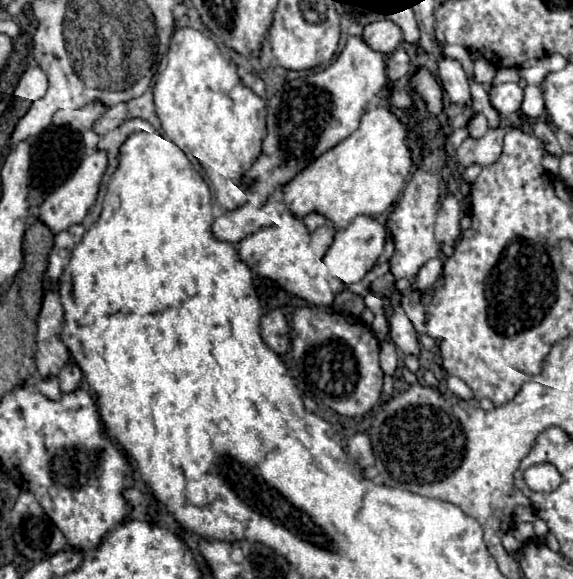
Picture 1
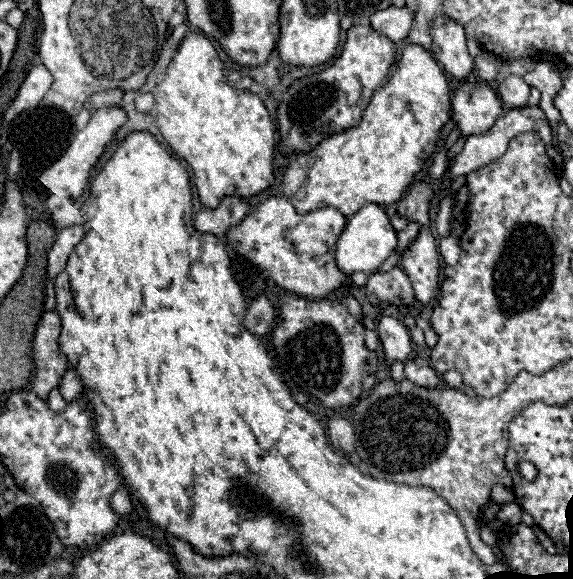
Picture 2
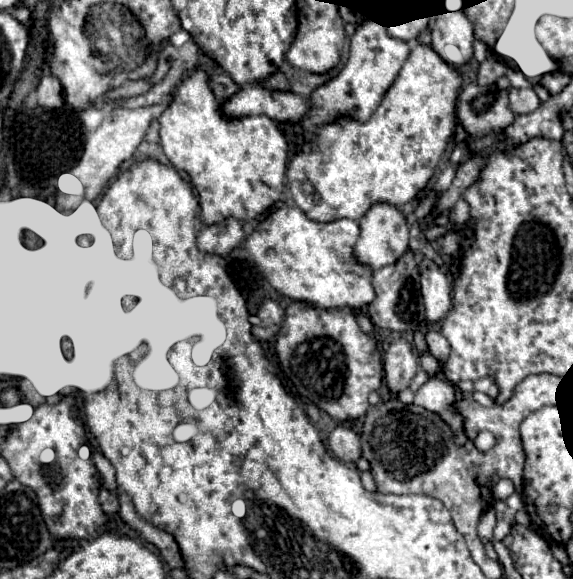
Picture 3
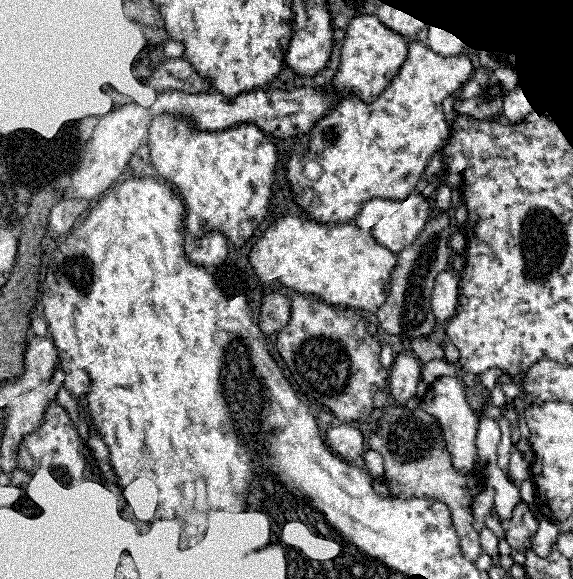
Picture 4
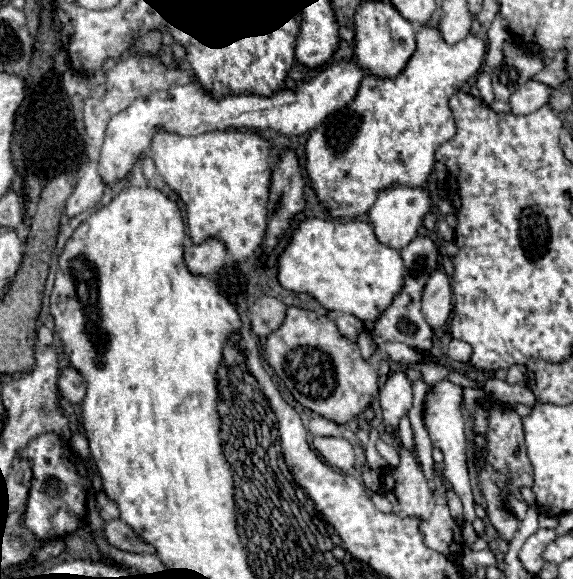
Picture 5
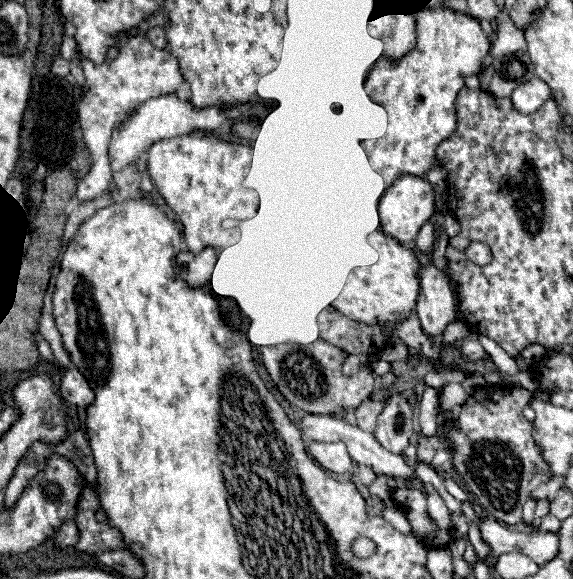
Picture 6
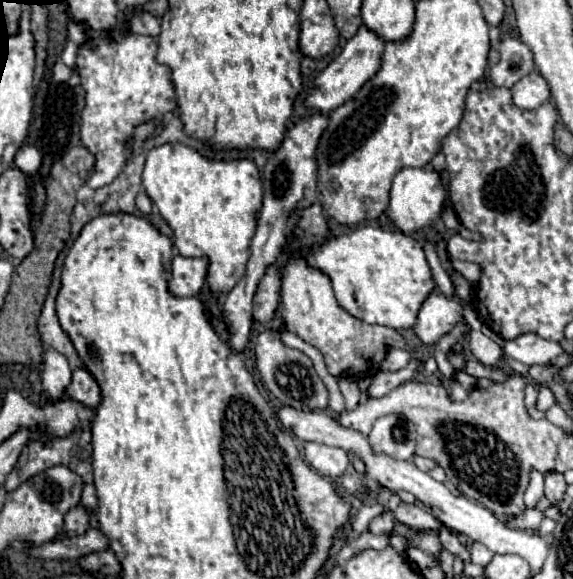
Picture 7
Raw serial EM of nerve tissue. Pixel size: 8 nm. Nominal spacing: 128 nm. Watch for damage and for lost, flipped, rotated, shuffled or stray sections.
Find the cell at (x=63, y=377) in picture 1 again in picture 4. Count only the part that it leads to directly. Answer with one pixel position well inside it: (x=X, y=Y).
(x=77, y=381)

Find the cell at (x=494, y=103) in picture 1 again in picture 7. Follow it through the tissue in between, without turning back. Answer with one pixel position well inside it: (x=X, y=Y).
(x=531, y=92)

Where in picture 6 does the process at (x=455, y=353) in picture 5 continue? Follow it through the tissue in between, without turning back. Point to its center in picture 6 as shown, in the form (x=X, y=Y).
(x=472, y=349)

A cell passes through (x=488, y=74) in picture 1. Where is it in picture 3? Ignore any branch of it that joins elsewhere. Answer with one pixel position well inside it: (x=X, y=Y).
(x=491, y=69)

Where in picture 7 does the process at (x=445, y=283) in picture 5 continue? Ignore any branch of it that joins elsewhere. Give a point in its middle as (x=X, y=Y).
(x=438, y=317)

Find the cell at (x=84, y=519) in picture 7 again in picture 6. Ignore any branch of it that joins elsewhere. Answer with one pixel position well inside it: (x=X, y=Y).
(x=68, y=535)

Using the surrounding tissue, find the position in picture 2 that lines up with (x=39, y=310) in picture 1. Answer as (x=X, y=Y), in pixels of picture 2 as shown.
(x=36, y=314)

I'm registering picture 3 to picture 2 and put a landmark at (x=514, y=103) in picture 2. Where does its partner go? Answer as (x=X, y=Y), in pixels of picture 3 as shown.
(x=521, y=112)

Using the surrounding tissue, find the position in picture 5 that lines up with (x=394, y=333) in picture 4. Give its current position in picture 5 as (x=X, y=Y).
(x=387, y=337)

